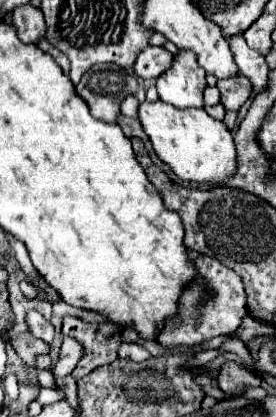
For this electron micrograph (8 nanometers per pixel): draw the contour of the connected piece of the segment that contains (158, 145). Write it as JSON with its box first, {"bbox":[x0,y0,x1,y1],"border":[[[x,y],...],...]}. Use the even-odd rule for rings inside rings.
{"bbox":[138,100,236,182],"border":[[[162,100],[142,102],[138,106],[138,120],[150,138],[158,158],[172,168],[180,180],[194,182],[224,182],[236,172],[236,148],[232,134],[224,122],[206,114],[204,108],[180,110]]]}

